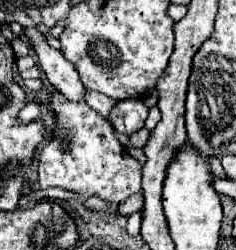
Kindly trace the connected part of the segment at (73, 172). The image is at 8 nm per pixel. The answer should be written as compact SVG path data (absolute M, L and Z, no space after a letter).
M52 89L48 101L50 107L56 111L58 123L54 129L52 143L42 147L42 151L38 153L40 189L70 189L80 195L80 201L86 207L102 213L116 213L120 201L140 191L142 165L118 143L110 123L84 101L72 103L56 89Z

